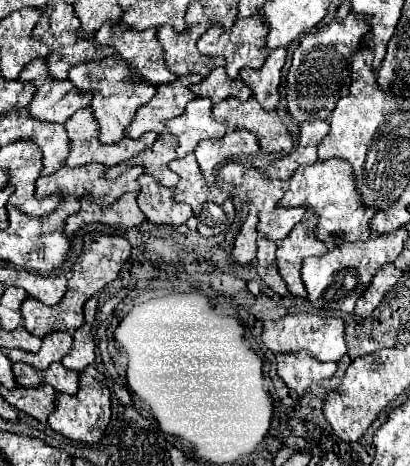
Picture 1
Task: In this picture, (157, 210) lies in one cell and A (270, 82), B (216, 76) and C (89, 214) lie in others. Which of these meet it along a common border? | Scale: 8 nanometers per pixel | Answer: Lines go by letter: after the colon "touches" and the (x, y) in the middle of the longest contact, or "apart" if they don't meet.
A: apart
B: apart
C: touches (139, 206)

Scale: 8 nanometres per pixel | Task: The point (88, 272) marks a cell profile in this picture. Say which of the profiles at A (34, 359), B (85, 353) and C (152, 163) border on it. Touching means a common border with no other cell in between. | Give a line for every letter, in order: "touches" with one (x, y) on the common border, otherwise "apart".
A: touches (57, 330)
B: touches (83, 313)
C: apart

